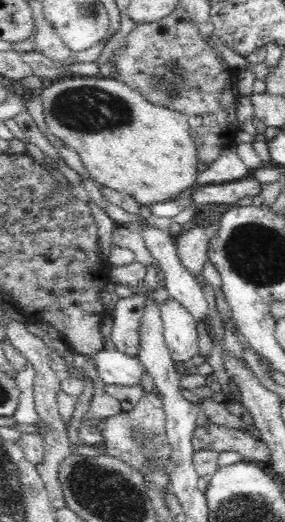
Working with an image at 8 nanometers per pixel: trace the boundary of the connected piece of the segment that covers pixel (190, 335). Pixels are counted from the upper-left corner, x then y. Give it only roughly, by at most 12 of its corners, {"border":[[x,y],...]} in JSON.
{"border":[[169,297],[161,306],[163,335],[176,363],[198,354],[195,319]]}

